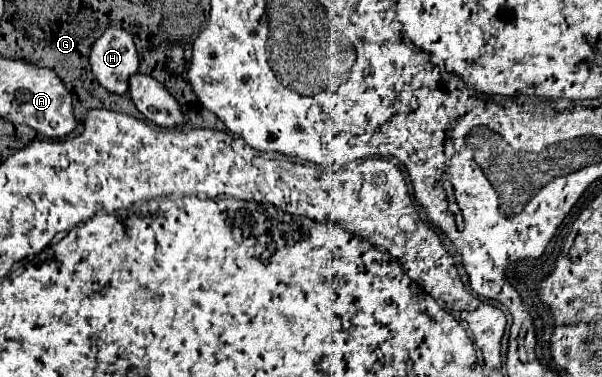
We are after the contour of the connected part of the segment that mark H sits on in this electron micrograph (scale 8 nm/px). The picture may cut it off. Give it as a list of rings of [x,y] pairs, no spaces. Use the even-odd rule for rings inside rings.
[[[109,26],[91,46],[91,72],[111,94],[123,96],[129,90],[129,78],[137,74],[139,56],[133,36],[123,28]]]

